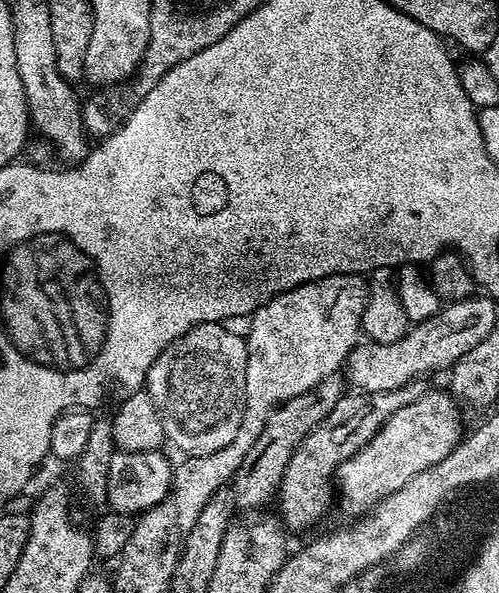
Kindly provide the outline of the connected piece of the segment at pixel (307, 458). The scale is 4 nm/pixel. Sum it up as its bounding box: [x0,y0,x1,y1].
[277,380,425,531]

